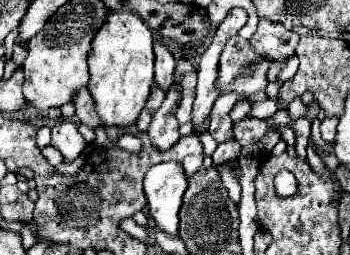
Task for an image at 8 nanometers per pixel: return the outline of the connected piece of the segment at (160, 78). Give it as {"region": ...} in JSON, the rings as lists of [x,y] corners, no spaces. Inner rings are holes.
{"region":[[[155,41],[153,49],[155,49],[155,85],[167,91],[173,83],[173,71],[175,71],[177,59],[161,41]]]}

